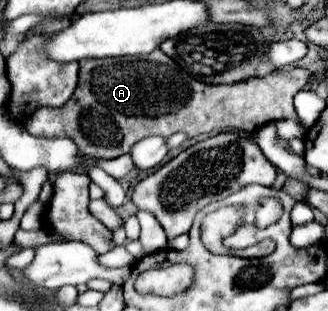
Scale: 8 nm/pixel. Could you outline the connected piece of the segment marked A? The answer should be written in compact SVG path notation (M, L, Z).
M162 49L140 57L82 59L80 81L68 103L54 109L38 107L26 119L26 129L42 137L68 137L86 155L116 159L150 135L170 137L178 131L190 137L212 131L252 133L270 121L288 117L298 121L292 97L310 77L312 71L306 67L288 67L234 85L206 85L168 67L168 55Z

